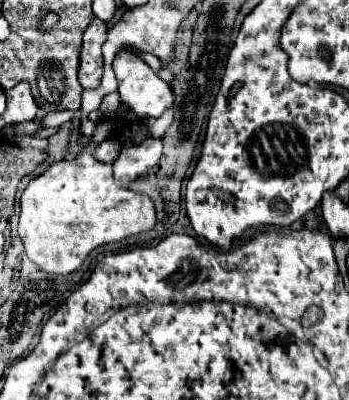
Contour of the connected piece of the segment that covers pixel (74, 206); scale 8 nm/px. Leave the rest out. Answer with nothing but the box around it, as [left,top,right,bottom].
[18,147,156,275]

